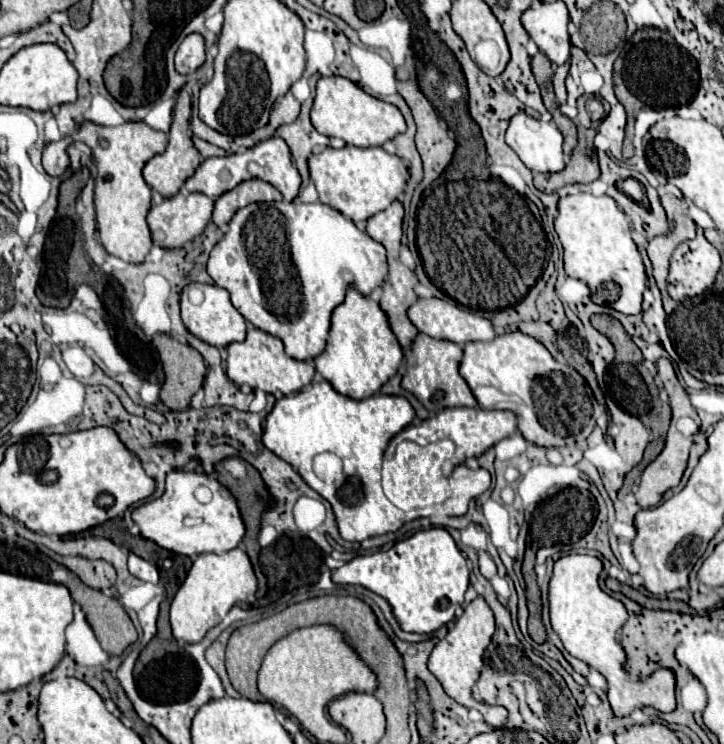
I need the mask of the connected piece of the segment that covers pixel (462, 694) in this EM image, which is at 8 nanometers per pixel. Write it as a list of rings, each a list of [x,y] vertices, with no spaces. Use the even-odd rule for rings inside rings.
[[[477,596],[471,604],[465,606],[463,614],[457,618],[455,626],[447,632],[447,636],[435,644],[435,648],[433,648],[431,656],[429,656],[429,670],[443,684],[445,692],[453,700],[457,700],[459,704],[463,704],[465,708],[479,710],[489,726],[503,728],[505,722],[507,722],[507,710],[501,708],[501,706],[489,706],[489,704],[477,702],[471,696],[471,684],[475,684],[477,678],[479,678],[479,672],[483,668],[483,652],[487,650],[493,632],[495,632],[493,612],[487,606],[487,602],[481,596]]]

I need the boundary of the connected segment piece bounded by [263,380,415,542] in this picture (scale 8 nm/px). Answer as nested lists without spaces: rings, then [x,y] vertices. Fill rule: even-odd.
[[[323,380],[313,382],[295,396],[283,396],[275,402],[265,420],[263,444],[279,458],[293,464],[301,478],[333,506],[339,532],[345,540],[363,542],[373,536],[395,532],[407,522],[407,512],[399,510],[383,494],[381,462],[389,440],[413,420],[415,410],[403,396],[375,394],[365,400],[351,400],[335,392],[333,386]],[[321,452],[333,452],[343,460],[345,486],[333,488],[315,476],[313,458]]]

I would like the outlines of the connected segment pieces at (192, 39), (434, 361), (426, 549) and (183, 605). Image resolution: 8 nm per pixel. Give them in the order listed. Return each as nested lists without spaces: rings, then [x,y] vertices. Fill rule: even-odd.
[[[191,34],[177,50],[175,66],[181,74],[193,74],[205,62],[205,44],[199,34]]]
[[[419,334],[407,352],[407,372],[403,376],[401,386],[409,390],[431,414],[437,414],[445,408],[455,406],[477,406],[475,396],[471,394],[467,382],[459,374],[459,362],[461,362],[463,350],[459,344],[447,342],[447,340],[435,340],[427,334]]]
[[[432,527],[397,542],[387,552],[357,556],[345,562],[333,572],[333,582],[365,586],[391,604],[401,630],[431,634],[453,620],[455,610],[463,604],[463,594],[469,586],[469,568],[447,529]]]
[[[233,548],[221,554],[201,554],[187,574],[185,582],[177,590],[171,602],[171,628],[177,640],[189,644],[199,642],[213,626],[217,626],[223,616],[237,604],[243,602],[249,594],[257,592],[257,578],[249,556],[241,548]]]

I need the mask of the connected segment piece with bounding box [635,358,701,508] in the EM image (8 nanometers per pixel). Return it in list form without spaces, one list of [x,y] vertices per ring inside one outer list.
[[[661,358],[657,362],[657,374],[669,394],[669,404],[671,404],[671,410],[673,410],[673,418],[671,418],[671,426],[669,426],[669,432],[667,432],[667,442],[665,442],[665,448],[663,452],[643,470],[641,474],[641,484],[639,484],[639,490],[635,494],[637,498],[637,504],[641,508],[651,508],[651,506],[657,506],[659,500],[663,498],[663,494],[669,490],[669,488],[675,488],[679,482],[681,482],[681,476],[685,472],[685,466],[687,466],[687,456],[689,456],[689,448],[693,444],[693,434],[699,430],[701,426],[701,420],[695,412],[695,408],[691,406],[689,398],[687,398],[687,392],[683,390],[683,386],[679,384],[677,380],[677,374],[675,374],[675,368],[673,364],[667,360],[667,358]]]

